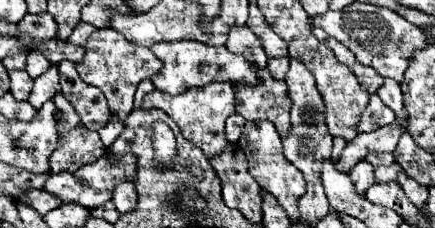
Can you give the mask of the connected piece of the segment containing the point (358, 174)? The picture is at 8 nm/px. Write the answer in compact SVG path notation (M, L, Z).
M365 159L359 161L359 163L355 163L355 165L351 167L351 171L349 171L349 177L353 179L355 189L357 189L361 195L365 195L365 189L367 189L369 185L375 183L375 177L373 177L373 165L367 163Z

